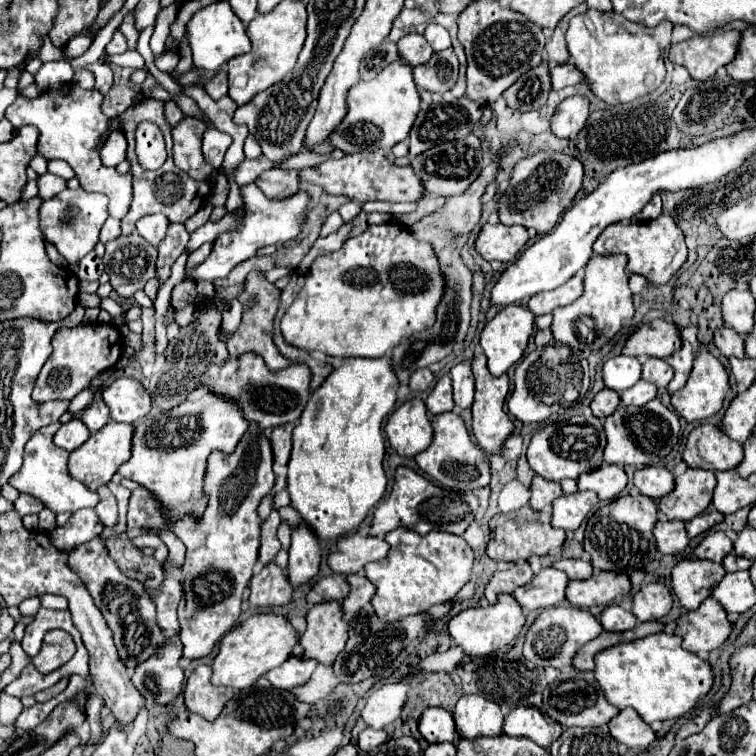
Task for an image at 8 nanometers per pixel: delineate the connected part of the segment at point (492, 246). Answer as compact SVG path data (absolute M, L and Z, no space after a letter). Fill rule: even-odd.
M485 224L477 238L477 252L485 260L511 262L527 244L529 234L523 226L505 226L505 224Z

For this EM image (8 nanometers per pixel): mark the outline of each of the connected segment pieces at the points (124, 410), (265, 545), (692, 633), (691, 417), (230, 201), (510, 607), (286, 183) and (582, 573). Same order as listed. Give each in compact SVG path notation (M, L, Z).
M119 378L103 388L103 400L111 410L111 420L135 424L151 410L151 398L141 382L133 378Z
M271 512L269 518L261 526L261 546L259 546L259 566L273 562L275 554L281 550L281 544L277 540L277 528L281 524L279 512Z
M715 598L703 600L697 610L681 616L675 628L675 634L683 638L683 648L693 654L711 652L723 646L731 632L733 624L727 620L725 608Z
M703 352L695 356L687 386L671 396L671 404L687 422L705 420L723 408L729 388L729 374L723 364L713 354Z
M229 178L231 182L231 192L229 192L229 198L227 198L227 210L235 210L241 206L241 194L239 194L239 186L233 182L233 178Z
M501 594L495 606L469 608L453 616L449 622L449 634L453 636L457 646L463 648L467 656L485 656L513 644L513 640L519 636L523 626L525 626L525 616L519 602L511 594Z
M267 170L257 180L257 186L263 190L267 198L273 200L285 200L287 196L293 196L299 192L299 176L295 170L283 172L283 170Z
M561 558L553 566L559 568L559 570L563 570L569 576L569 580L585 580L585 578L591 576L591 562L589 560Z

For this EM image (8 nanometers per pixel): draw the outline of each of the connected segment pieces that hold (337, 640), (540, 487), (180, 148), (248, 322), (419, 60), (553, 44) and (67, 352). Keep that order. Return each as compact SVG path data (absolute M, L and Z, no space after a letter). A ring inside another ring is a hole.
M323 602L313 606L307 614L307 630L299 642L305 648L303 658L331 666L347 642L347 622L343 620L341 604Z
M535 476L533 484L531 484L531 508L533 510L543 510L549 508L553 504L555 498L559 498L559 494L563 494L559 482L551 482L545 480L543 476Z
M183 116L183 120L173 128L173 160L193 180L207 180L213 174L213 166L201 152L201 136L205 130L205 120L193 116Z
M257 268L257 270L251 270L251 272L249 272L249 276L247 276L247 280L245 280L245 292L239 296L239 300L241 300L241 304L243 304L243 320L241 320L241 326L239 326L239 330L237 330L229 340L227 340L225 334L221 332L221 340L227 344L229 354L239 356L239 354L243 354L243 352L255 352L255 354L259 354L259 356L265 358L265 362L267 362L267 366L269 366L271 370L279 370L279 368L287 368L287 366L293 366L293 364L295 364L293 360L287 360L287 358L277 350L277 346L275 346L275 342L273 342L273 320L275 320L275 314L277 314L277 310L279 310L279 296L281 296L281 292L279 292L269 280L265 280L263 270ZM251 298L255 298L257 304L255 304L251 310L247 310L245 304L249 304Z
M407 34L399 40L399 54L411 64L411 66L417 66L417 64L423 64L431 58L433 54L433 48L427 44L427 40L421 36L421 34Z
M581 4L581 6L573 8L573 10L571 10L571 12L569 12L569 14L567 14L559 24L557 24L553 36L549 38L549 42L547 42L547 46L545 46L545 50L547 50L547 60L549 60L551 64L567 64L567 62L569 62L569 52L567 52L565 32L567 32L569 20L571 20L573 16L585 12L585 10L587 10L587 6Z
M79 324L75 328L61 328L53 336L53 354L45 362L43 370L37 376L33 388L33 400L43 404L49 400L73 400L81 390L85 390L91 380L113 368L123 352L121 332L113 324Z

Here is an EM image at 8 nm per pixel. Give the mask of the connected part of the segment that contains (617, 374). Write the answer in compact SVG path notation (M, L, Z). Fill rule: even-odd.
M615 356L603 364L605 386L623 392L641 380L641 362L633 356Z

